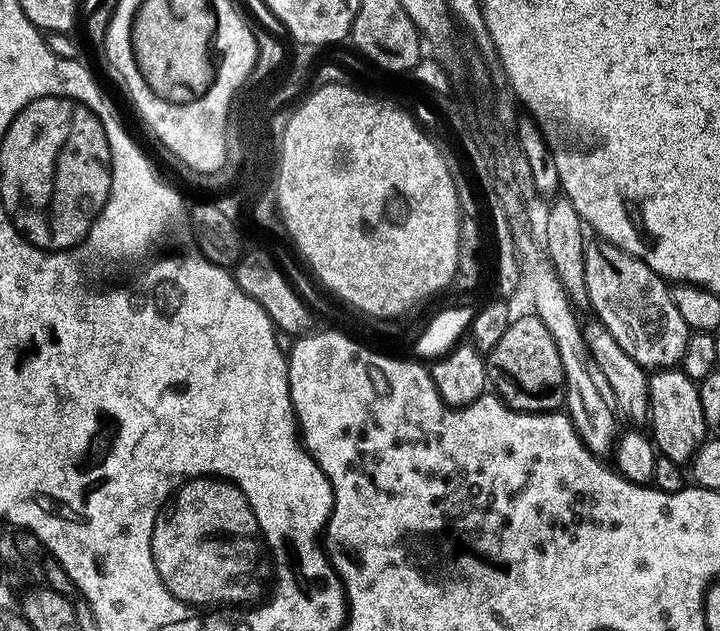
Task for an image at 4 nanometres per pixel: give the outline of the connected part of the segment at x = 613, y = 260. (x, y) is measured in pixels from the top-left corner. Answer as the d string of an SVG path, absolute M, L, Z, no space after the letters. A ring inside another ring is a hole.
M599 238L585 239L584 265L587 307L592 308L591 315L614 334L618 346L646 370L677 367L686 350L690 329L682 314L678 314L678 306L674 306L664 277L650 270L646 262Z

